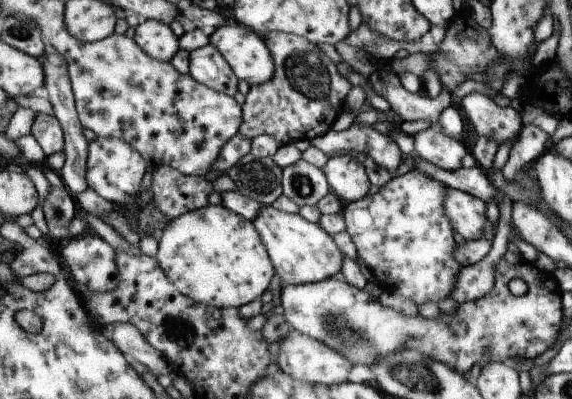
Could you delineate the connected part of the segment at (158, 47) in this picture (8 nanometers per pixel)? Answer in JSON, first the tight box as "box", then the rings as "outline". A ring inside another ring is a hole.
{"box":[135,19,181,62],"outline":[[[150,19],[140,21],[135,30],[135,41],[142,50],[160,62],[171,62],[181,49],[180,37],[169,24]]]}

